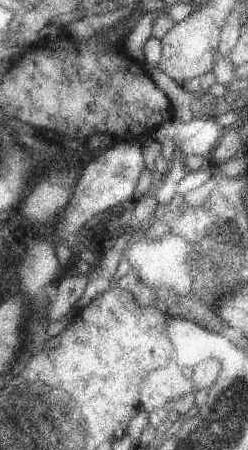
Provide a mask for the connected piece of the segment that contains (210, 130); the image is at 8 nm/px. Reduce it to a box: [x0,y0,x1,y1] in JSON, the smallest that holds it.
[179,116,228,157]

